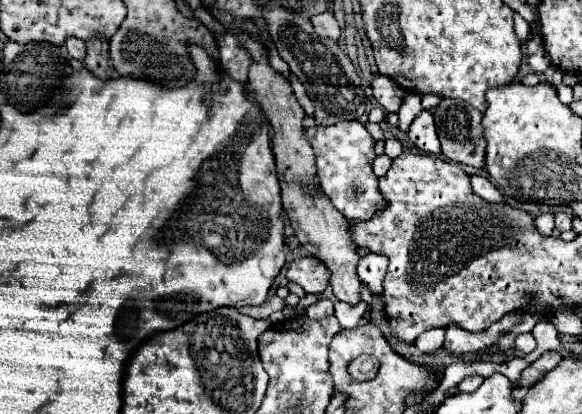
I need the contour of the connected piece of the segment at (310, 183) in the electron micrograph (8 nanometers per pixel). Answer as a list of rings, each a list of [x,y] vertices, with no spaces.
[[[235,33],[241,43],[249,49],[253,57],[253,65],[249,67],[249,97],[255,99],[261,109],[265,111],[271,131],[273,131],[273,153],[277,161],[277,175],[281,181],[281,193],[283,193],[283,207],[287,211],[287,217],[291,221],[291,227],[295,229],[295,235],[301,243],[301,247],[317,257],[329,271],[331,271],[331,289],[333,295],[349,305],[361,303],[361,281],[357,281],[357,245],[349,233],[349,223],[337,209],[333,209],[331,201],[325,197],[319,181],[317,181],[317,169],[315,169],[315,153],[305,137],[303,117],[305,111],[299,105],[291,83],[283,79],[279,73],[273,71],[273,67],[267,61],[265,49],[257,45],[255,41],[249,41],[249,37],[241,37],[241,33]]]

